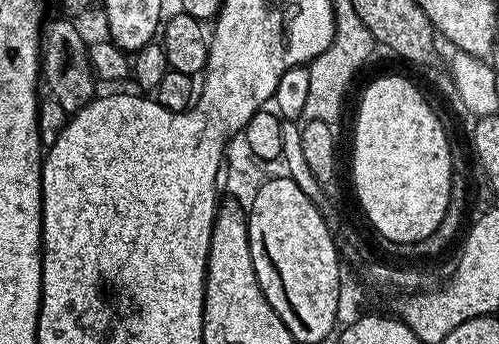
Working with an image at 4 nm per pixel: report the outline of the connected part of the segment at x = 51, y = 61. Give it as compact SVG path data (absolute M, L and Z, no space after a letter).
M52 19L41 29L41 75L52 99L59 101L67 113L72 113L95 98L99 80L89 60L89 43L81 36L80 29L69 19Z

